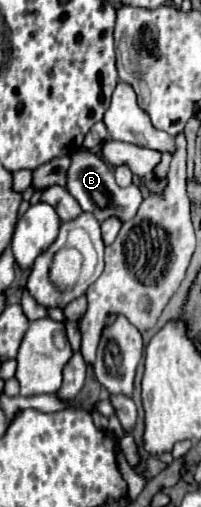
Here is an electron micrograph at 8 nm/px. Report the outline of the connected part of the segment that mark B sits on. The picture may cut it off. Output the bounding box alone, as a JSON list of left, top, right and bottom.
[66,147,142,221]

